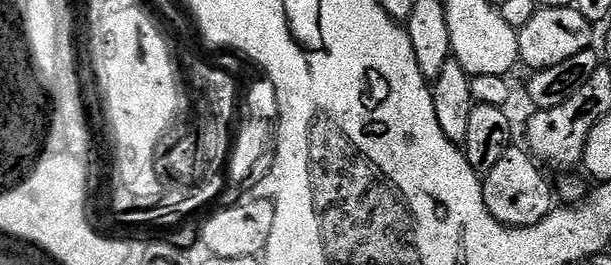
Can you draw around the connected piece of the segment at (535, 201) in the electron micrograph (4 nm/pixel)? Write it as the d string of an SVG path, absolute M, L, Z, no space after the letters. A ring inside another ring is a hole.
M510 146L483 176L483 198L487 210L503 224L528 226L542 220L555 207L551 180L541 173L542 165L524 147ZM554 200L554 201L553 201Z

